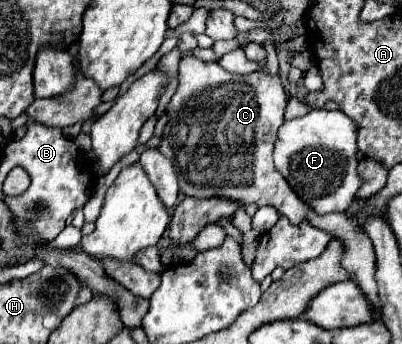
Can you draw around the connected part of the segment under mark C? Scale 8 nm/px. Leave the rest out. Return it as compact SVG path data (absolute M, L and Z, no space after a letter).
M185 55L179 63L177 79L179 87L165 107L169 121L157 149L173 159L181 193L197 199L223 197L239 205L271 205L293 225L301 225L307 219L331 237L339 237L339 241L345 243L343 267L363 291L373 309L373 319L381 321L381 299L375 285L375 251L367 233L363 233L355 217L349 217L347 213L319 215L309 209L273 167L273 145L289 101L279 75L259 71L235 75L225 71L219 63L205 63Z

